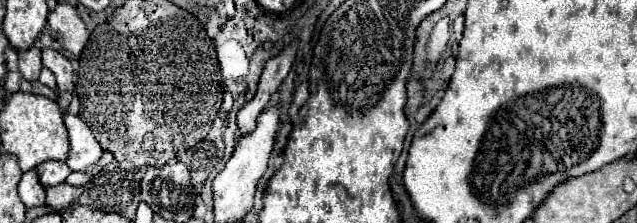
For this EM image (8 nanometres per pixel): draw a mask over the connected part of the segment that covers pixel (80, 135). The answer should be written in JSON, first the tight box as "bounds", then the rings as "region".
{"bounds":[63,113,103,171],"region":[[[63,113],[63,121],[69,133],[69,157],[67,157],[67,165],[71,171],[83,171],[89,165],[97,163],[97,159],[101,157],[103,149],[101,145],[95,141],[93,131],[73,113]]]}

